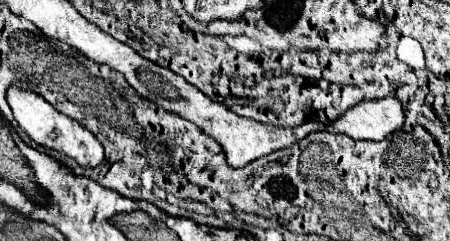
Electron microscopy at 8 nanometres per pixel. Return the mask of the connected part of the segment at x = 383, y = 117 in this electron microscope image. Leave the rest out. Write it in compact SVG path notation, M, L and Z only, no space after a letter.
M395 97L361 101L347 109L333 123L329 123L331 133L345 133L351 139L381 141L389 133L401 129L403 109Z

